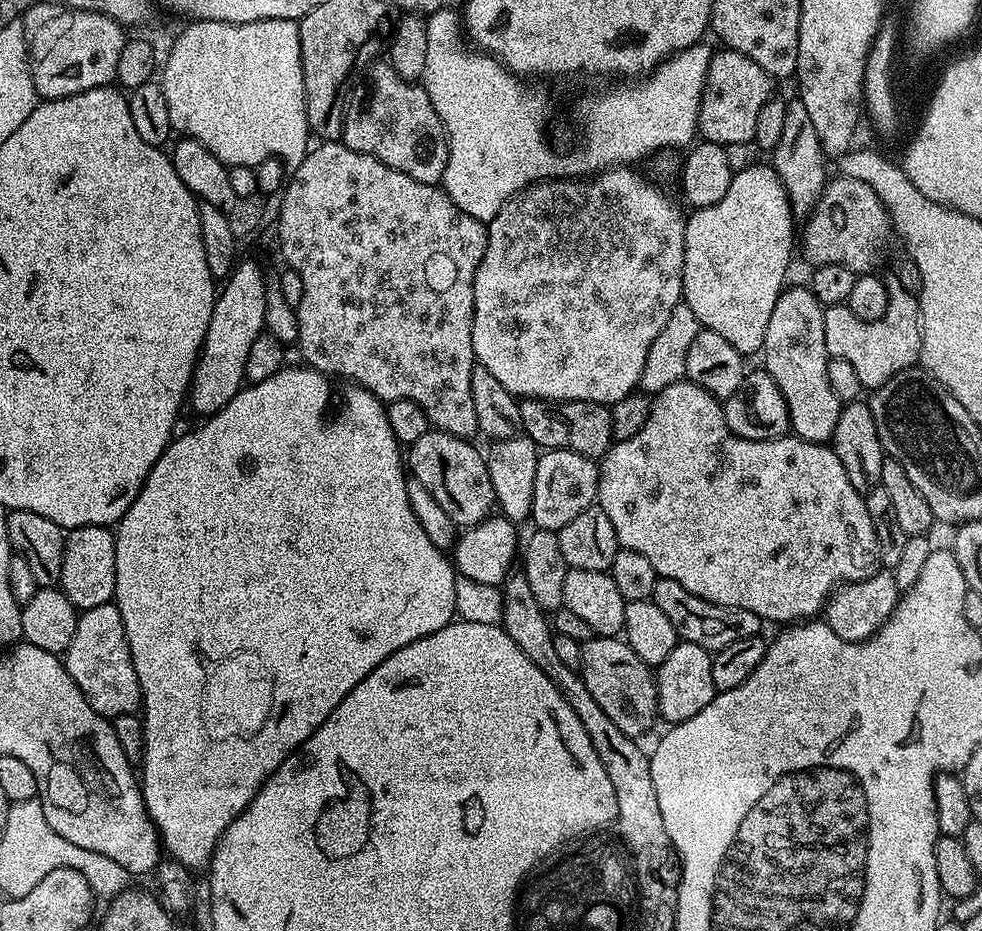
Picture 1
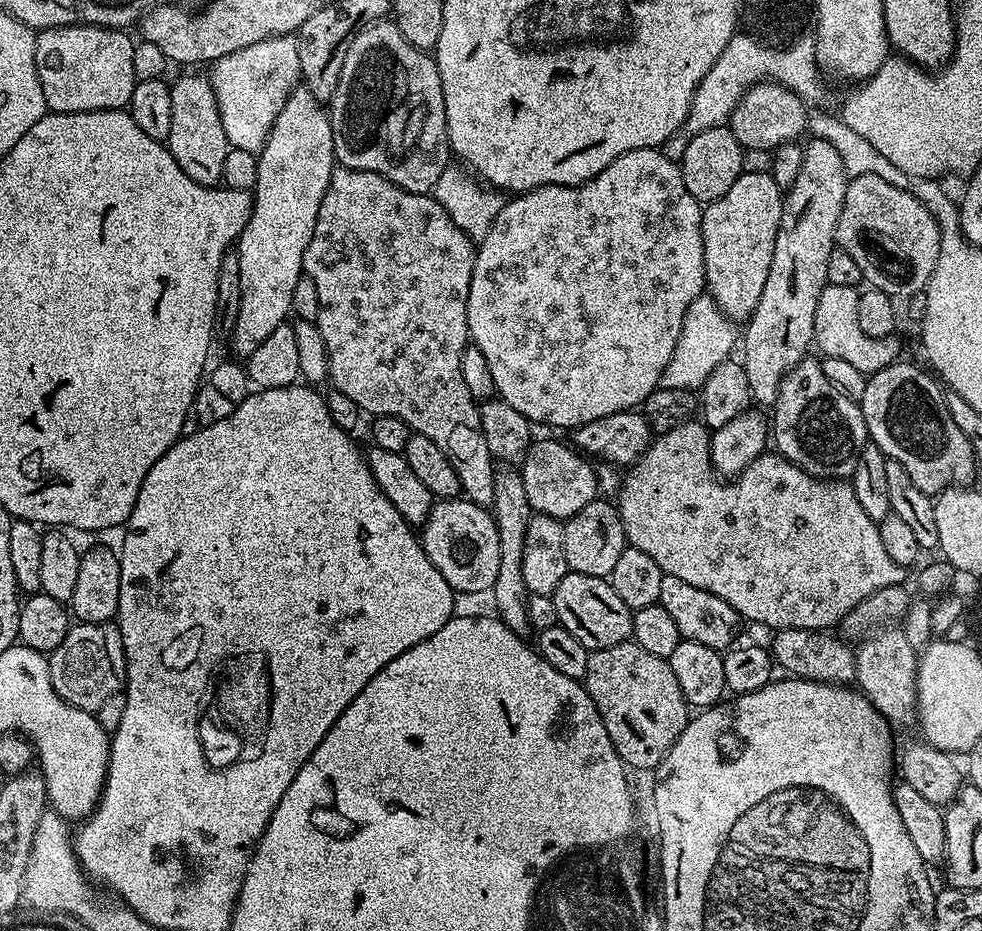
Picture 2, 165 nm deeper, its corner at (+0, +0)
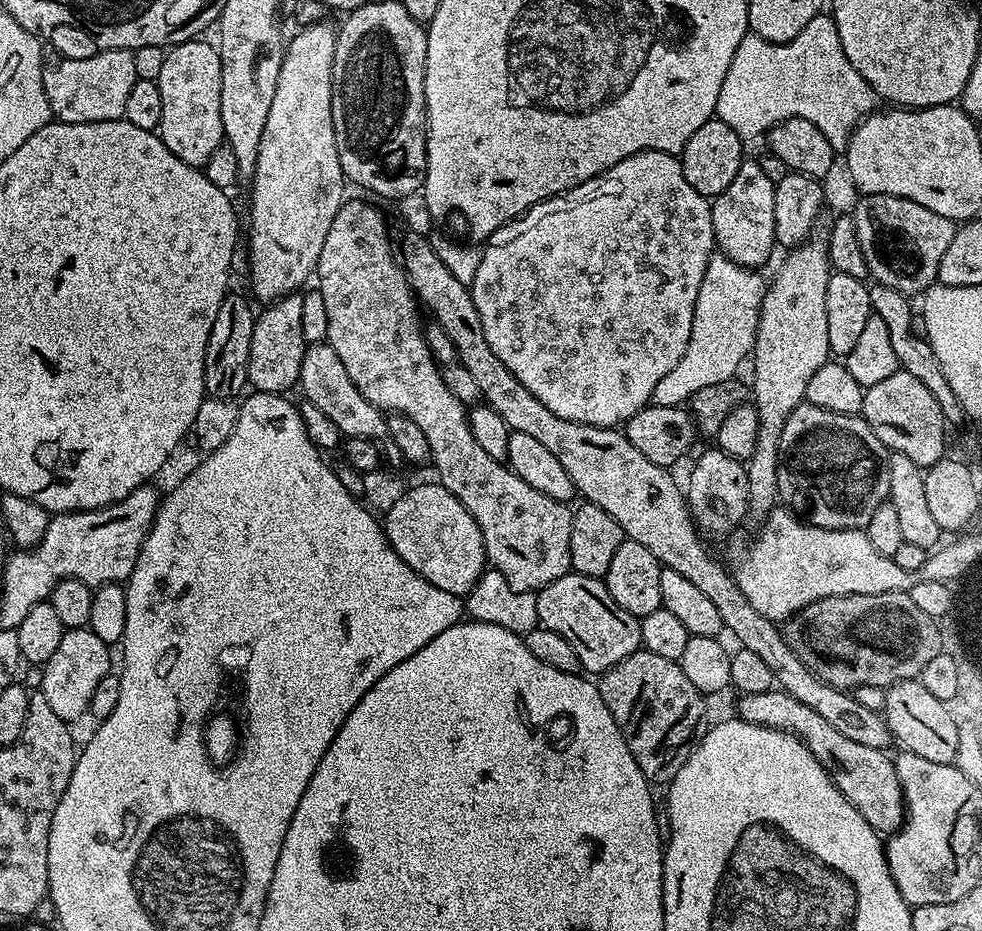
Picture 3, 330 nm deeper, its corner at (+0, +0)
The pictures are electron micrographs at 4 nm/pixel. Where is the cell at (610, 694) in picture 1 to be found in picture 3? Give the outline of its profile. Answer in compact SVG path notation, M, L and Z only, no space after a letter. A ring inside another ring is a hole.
M643 650L602 673L598 687L602 702L614 714L614 722L618 722L618 730L622 730L622 738L626 738L626 746L630 746L642 774L653 785L667 785L696 748L696 727L704 716L705 697L690 686L690 678L682 674L677 661Z

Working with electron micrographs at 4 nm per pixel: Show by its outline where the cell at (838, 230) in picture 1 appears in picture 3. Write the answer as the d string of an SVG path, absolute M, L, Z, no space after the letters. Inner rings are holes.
M890 194L861 195L852 216L858 230L858 242L866 254L869 277L875 283L894 286L905 294L923 293L937 283L942 254L950 247L957 225L950 218L911 201Z

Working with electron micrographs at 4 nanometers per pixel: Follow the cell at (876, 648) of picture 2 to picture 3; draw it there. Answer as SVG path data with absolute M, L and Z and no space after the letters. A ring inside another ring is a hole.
M919 679L898 681L886 688L886 702L882 715L888 723L891 739L895 743L897 740L903 751L918 754L918 758L930 758L930 762L942 762L943 764L953 763L958 753L958 729L952 713L953 709L945 701L934 698L934 694L930 694L930 690L926 690L926 686L922 686Z

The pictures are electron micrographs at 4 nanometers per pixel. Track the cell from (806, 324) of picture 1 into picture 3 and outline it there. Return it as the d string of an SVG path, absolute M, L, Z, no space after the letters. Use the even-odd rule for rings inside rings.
M799 404L780 435L778 494L783 507L826 530L867 529L874 510L888 498L888 453L863 415L834 414L822 406Z

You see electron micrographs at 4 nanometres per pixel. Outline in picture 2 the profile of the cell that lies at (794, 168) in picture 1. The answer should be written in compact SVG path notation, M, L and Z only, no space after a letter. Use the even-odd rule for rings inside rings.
M815 138L807 142L802 170L784 192L774 258L770 258L770 274L766 274L762 298L758 298L754 314L742 328L742 363L757 405L775 405L785 374L809 355L808 347L813 347L814 310L818 310L820 295L828 283L826 261L836 243L836 227L850 179L838 150L830 142Z

